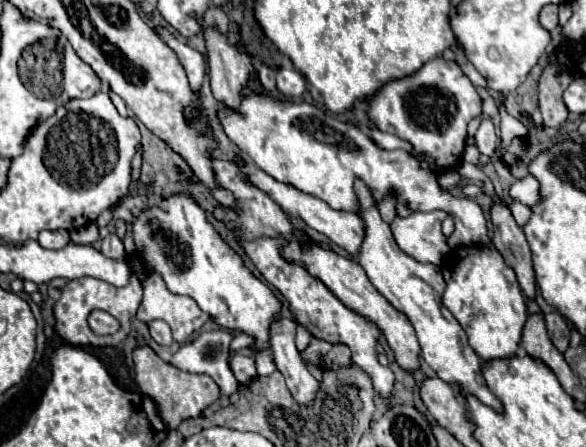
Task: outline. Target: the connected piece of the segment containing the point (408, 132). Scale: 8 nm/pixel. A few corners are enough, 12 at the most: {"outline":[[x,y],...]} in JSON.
{"outline":[[428,61],[368,99],[380,131],[458,167],[478,91]]}

